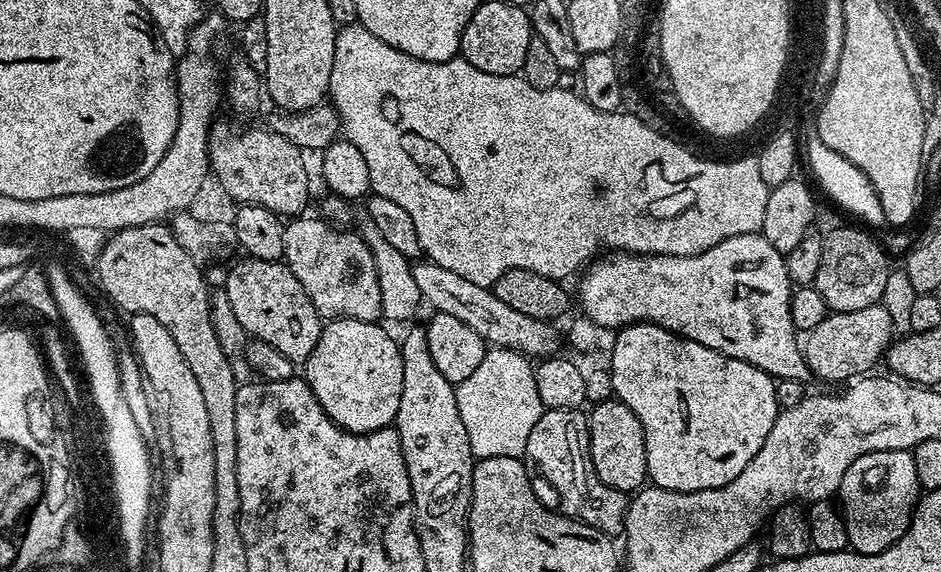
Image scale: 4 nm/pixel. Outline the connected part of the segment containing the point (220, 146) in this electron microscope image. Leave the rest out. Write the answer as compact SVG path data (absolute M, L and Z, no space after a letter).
M213 123L208 142L208 158L211 171L225 187L227 194L237 205L257 204L281 218L296 218L308 204L308 168L304 165L305 153L276 132L244 132L239 136L228 124Z

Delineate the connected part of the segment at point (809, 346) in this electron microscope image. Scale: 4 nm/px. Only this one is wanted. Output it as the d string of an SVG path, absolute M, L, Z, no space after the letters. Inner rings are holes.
M883 303L866 306L866 310L849 312L829 311L827 316L807 333L802 344L802 360L820 380L851 381L861 374L873 371L876 363L885 359L888 346L894 339L892 316ZM852 376L852 377L851 377Z

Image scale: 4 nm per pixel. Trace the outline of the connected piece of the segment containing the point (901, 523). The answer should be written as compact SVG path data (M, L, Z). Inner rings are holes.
M882 450L881 452L862 454L862 458L855 460L850 466L850 470L846 470L838 493L838 507L846 522L848 548L869 556L894 546L898 542L898 538L902 538L902 534L910 526L912 512L921 495L918 470L914 470L914 458L911 451Z

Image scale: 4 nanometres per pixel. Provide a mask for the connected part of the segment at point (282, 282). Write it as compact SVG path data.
M251 258L241 261L222 280L222 287L234 310L234 318L238 318L249 337L274 346L274 350L278 350L278 354L286 354L293 365L303 365L310 358L314 346L318 346L322 318L316 313L306 290L302 290L302 282L298 282L287 264L281 261Z

